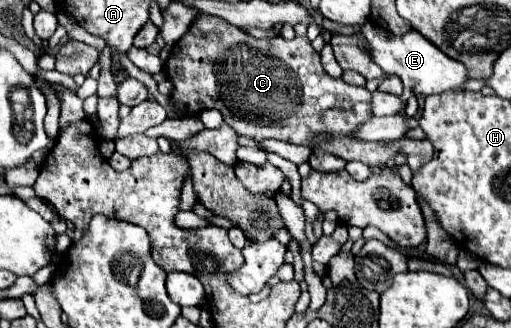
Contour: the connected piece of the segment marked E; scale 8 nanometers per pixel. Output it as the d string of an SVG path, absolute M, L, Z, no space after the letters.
M369 22L363 24L363 28L357 32L359 36L365 38L365 46L369 46L369 56L373 62L385 72L385 74L395 74L403 82L403 94L401 98L409 98L411 94L441 94L447 90L461 90L463 82L469 78L467 70L461 62L449 58L437 46L433 46L423 34L417 30L409 30L403 36L389 34L389 30L381 30L379 26L373 26Z

